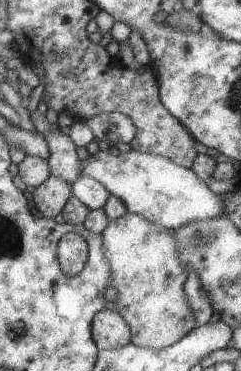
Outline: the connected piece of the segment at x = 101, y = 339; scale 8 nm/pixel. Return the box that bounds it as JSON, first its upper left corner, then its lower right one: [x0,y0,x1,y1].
[90,310,129,350]

